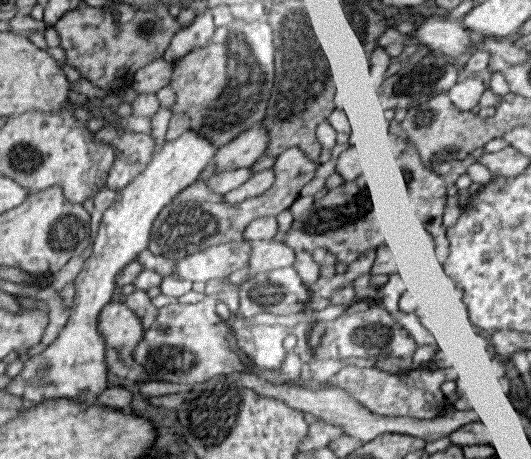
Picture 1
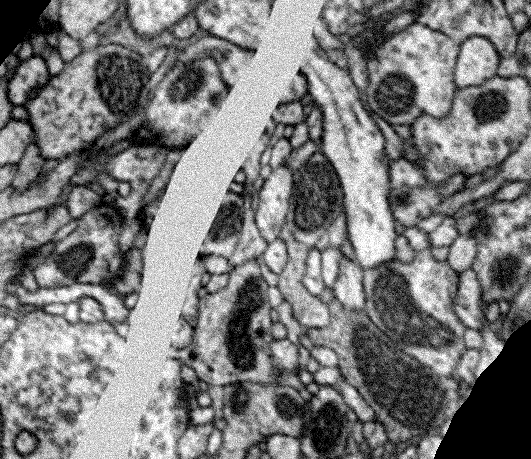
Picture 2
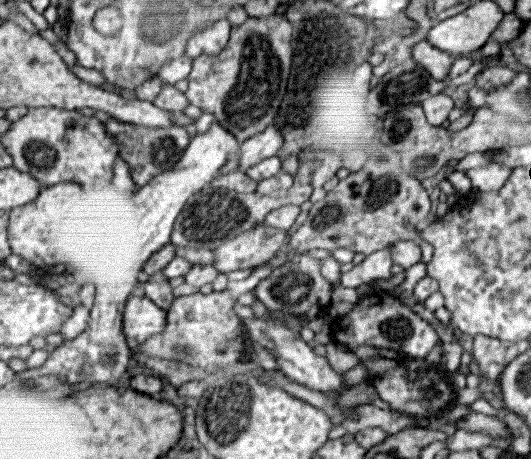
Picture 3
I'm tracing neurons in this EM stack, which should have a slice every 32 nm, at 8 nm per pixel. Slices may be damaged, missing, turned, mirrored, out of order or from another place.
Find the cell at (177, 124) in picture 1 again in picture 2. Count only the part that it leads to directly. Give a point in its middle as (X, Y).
(404, 253)

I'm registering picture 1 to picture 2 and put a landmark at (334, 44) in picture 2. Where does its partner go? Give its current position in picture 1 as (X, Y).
(57, 310)

